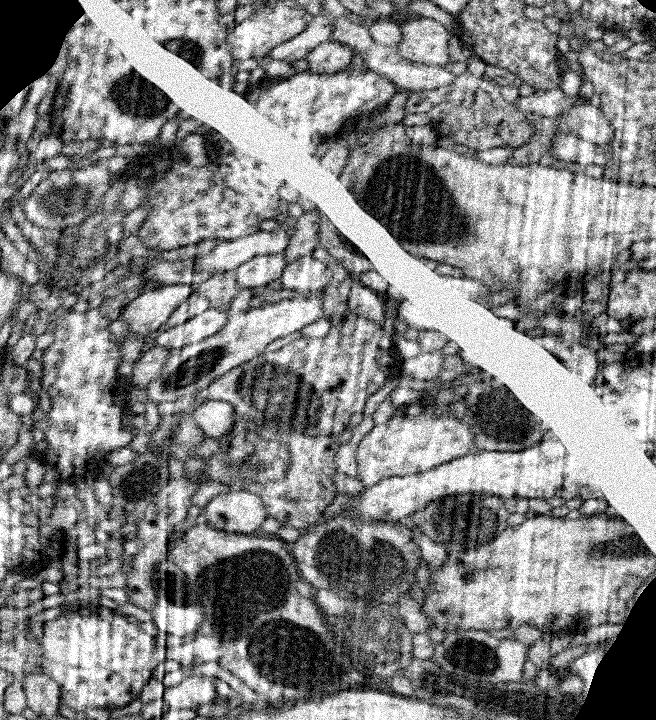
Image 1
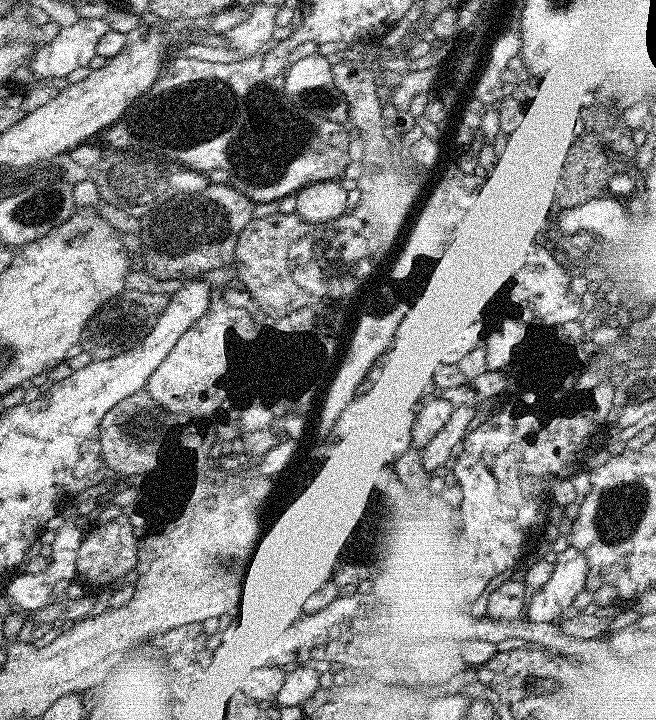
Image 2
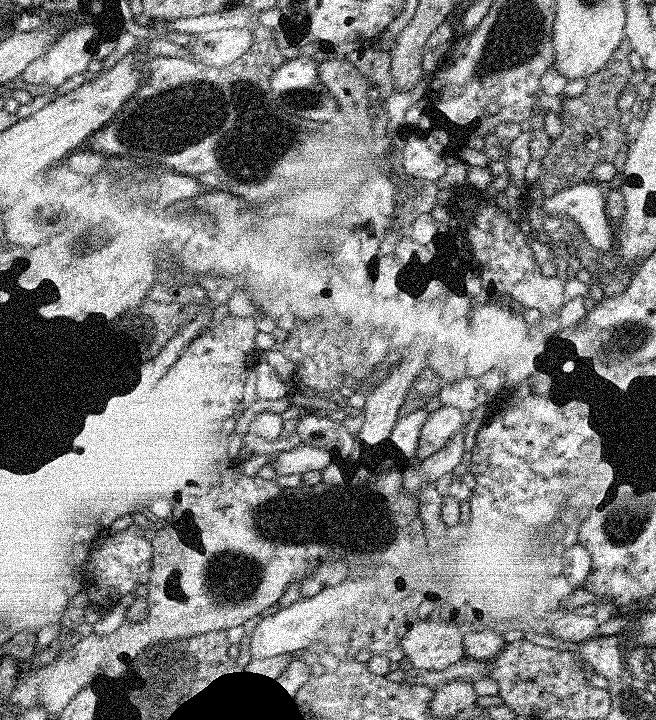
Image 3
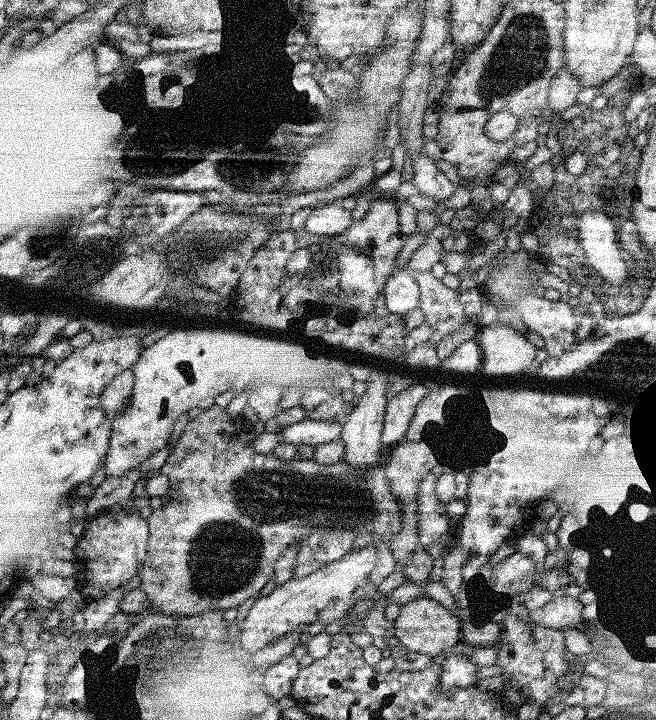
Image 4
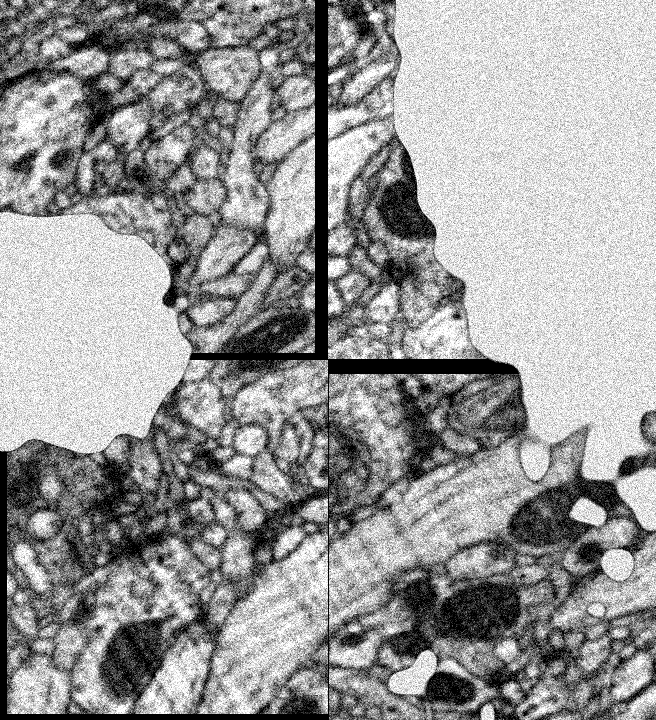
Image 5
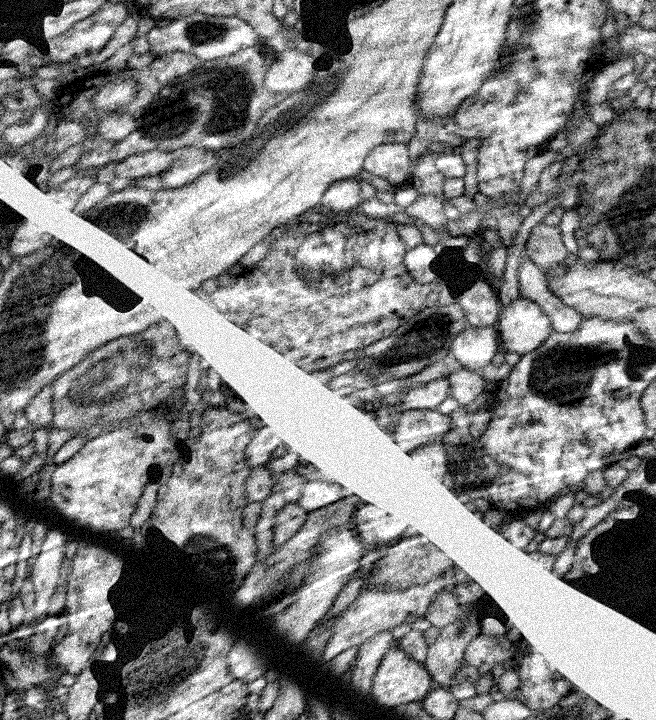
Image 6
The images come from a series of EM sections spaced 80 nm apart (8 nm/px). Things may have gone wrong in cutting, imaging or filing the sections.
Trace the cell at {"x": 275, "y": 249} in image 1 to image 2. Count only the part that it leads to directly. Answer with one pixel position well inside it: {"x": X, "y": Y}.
{"x": 438, "y": 454}

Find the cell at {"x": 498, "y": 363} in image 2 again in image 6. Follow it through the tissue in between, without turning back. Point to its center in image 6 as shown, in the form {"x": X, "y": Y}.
{"x": 523, "y": 326}

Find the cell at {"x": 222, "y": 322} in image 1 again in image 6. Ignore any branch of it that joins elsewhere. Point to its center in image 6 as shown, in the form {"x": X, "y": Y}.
{"x": 476, "y": 347}

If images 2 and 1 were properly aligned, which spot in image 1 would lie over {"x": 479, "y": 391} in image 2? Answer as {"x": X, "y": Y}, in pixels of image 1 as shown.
{"x": 205, "y": 269}

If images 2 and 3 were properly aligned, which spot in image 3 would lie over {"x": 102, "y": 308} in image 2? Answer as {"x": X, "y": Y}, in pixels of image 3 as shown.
{"x": 115, "y": 317}

